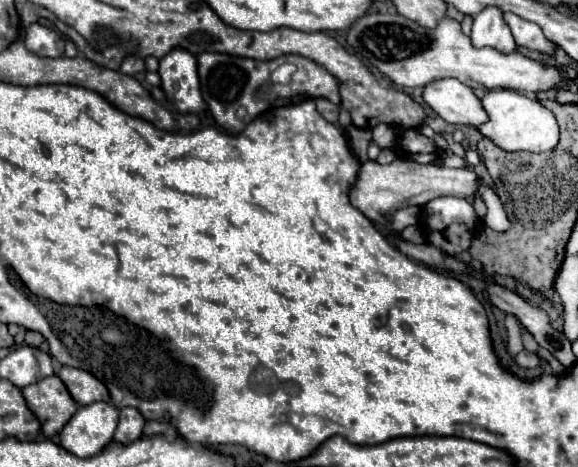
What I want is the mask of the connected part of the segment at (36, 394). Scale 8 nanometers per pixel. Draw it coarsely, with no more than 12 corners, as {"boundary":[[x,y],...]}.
{"boundary":[[55,374],[23,388],[47,438],[77,412]]}

